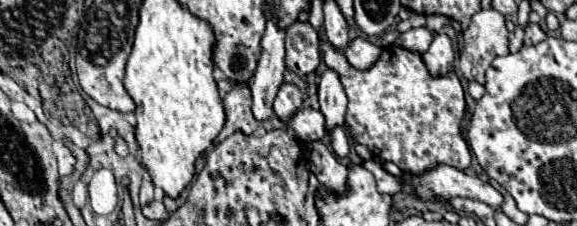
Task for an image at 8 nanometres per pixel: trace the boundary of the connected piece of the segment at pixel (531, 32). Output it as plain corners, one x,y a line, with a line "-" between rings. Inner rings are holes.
529,22
529,24
525,26
525,44
537,44
537,42
541,42
541,40
545,40
545,38
547,38
547,34
541,30
539,24

